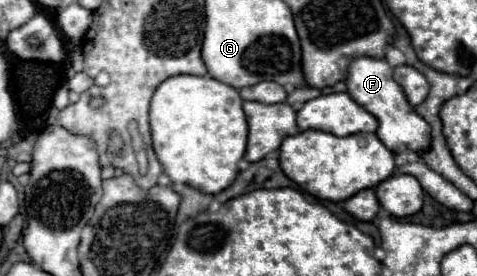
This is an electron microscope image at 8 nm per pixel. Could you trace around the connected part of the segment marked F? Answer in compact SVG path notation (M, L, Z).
M355 57L355 59L351 59L351 63L347 67L345 85L347 85L347 93L361 107L365 107L367 111L371 111L371 115L377 117L377 121L379 121L377 137L391 151L397 151L399 145L407 145L413 151L429 147L429 141L431 141L429 125L411 109L411 105L405 99L403 89L393 79L393 67L385 59L371 59L371 57Z

